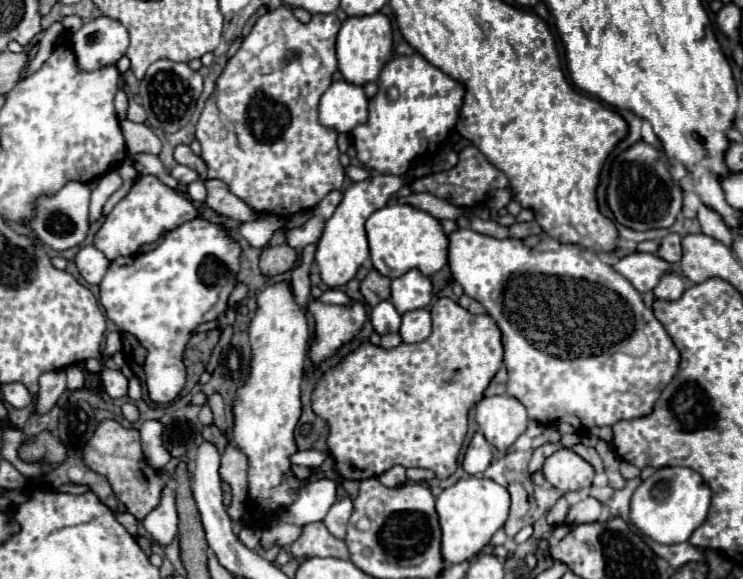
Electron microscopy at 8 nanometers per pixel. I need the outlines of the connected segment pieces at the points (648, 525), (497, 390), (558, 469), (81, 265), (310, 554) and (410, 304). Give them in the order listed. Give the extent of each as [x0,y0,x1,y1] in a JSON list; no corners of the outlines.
[[630,468,712,544],[486,366,508,396],[542,448,594,492],[76,246,110,284],[290,522,348,560],[392,270,432,314]]

